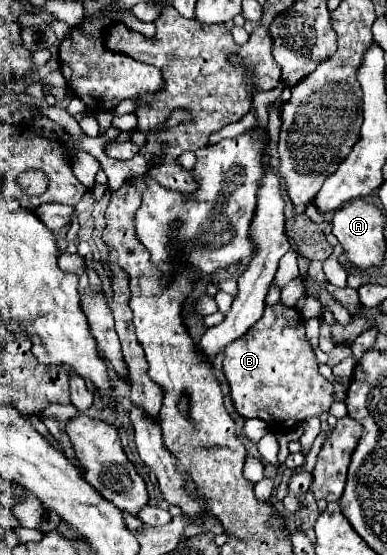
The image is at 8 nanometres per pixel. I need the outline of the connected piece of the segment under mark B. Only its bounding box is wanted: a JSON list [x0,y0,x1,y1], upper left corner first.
[223,303,333,433]

